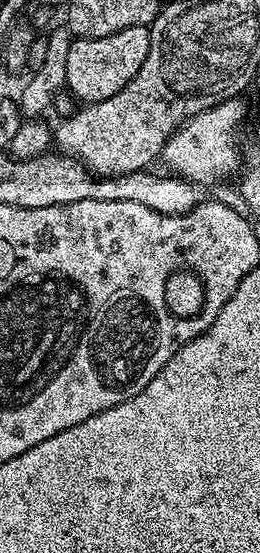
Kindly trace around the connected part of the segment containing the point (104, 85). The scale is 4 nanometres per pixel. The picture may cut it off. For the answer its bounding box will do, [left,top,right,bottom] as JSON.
[66,27,149,105]

